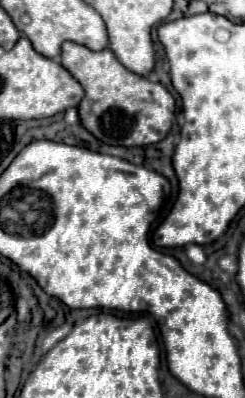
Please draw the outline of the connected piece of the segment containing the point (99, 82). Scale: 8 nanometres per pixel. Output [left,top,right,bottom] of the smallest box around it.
[61,42,175,146]

